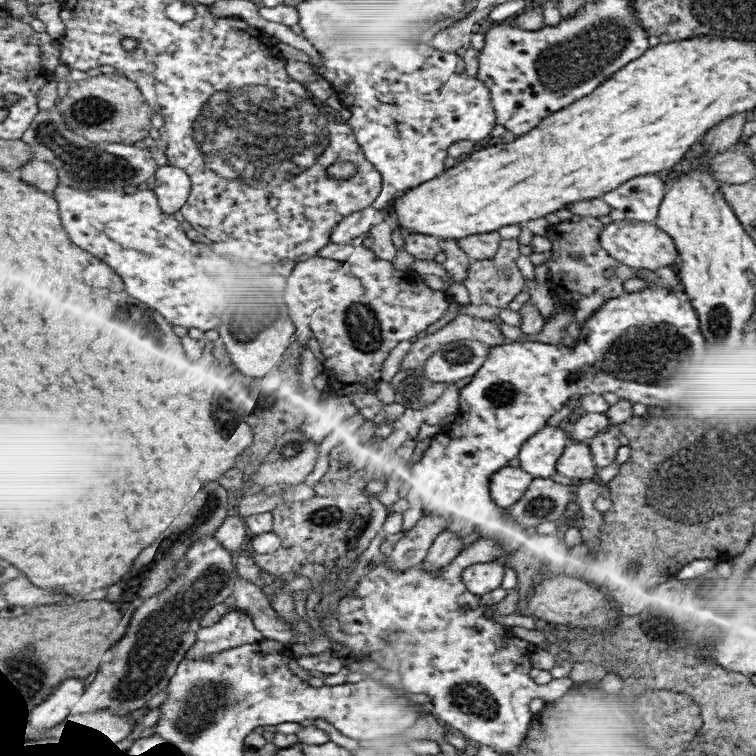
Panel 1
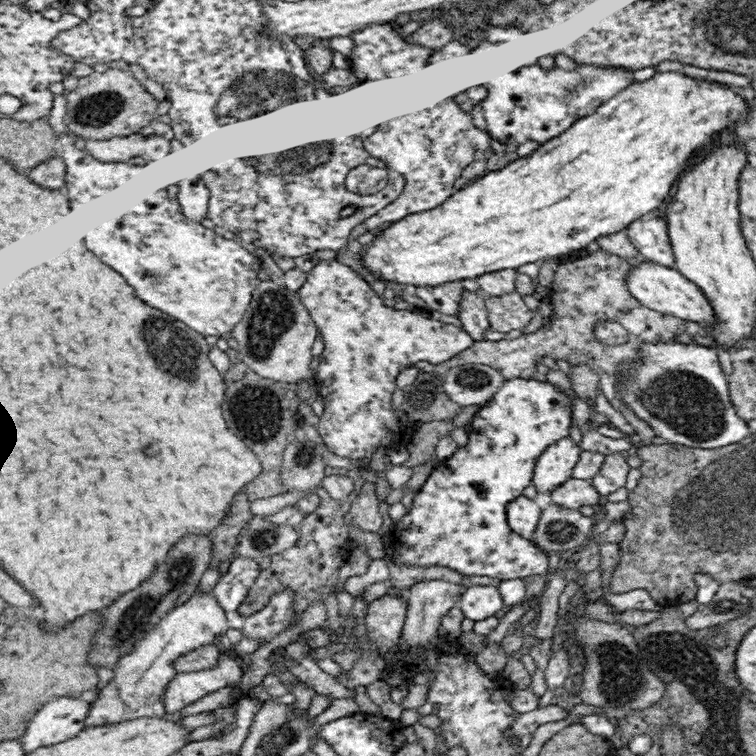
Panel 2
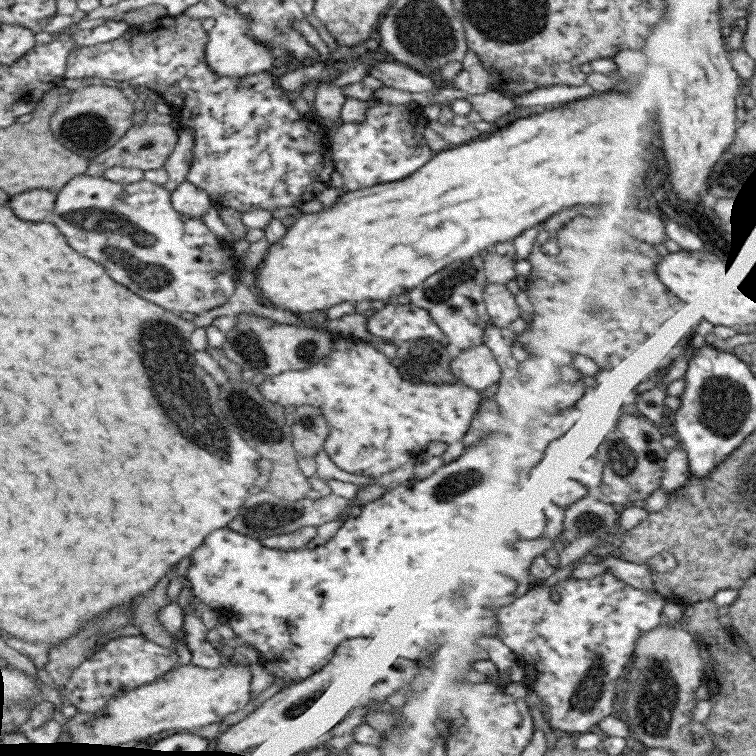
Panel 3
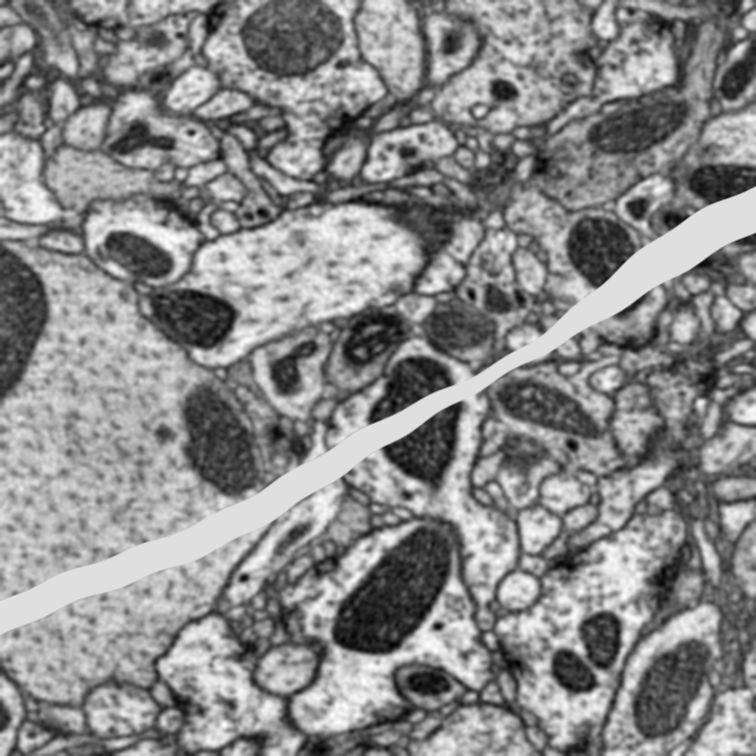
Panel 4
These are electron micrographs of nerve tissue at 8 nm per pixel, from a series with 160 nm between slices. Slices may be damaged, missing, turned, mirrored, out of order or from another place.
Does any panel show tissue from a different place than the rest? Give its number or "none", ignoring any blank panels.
none

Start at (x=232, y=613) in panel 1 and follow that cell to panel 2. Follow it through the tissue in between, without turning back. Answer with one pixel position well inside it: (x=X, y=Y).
(x=188, y=687)

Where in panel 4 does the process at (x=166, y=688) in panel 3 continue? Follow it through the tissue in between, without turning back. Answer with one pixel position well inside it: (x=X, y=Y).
(x=286, y=669)

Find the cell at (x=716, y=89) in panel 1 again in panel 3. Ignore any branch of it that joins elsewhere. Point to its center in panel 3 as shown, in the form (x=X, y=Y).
(x=375, y=243)

